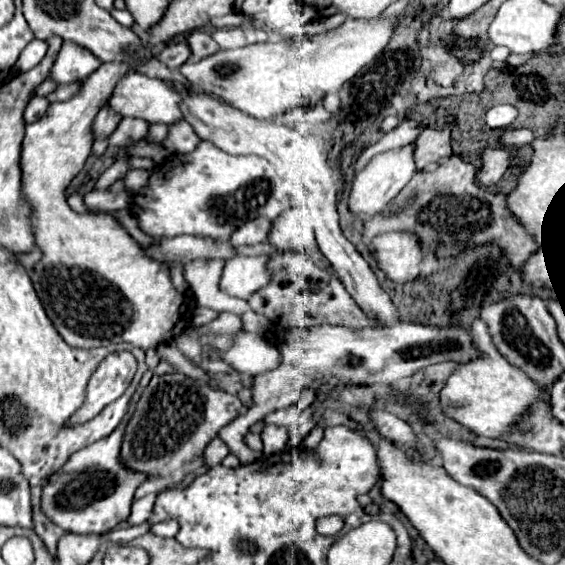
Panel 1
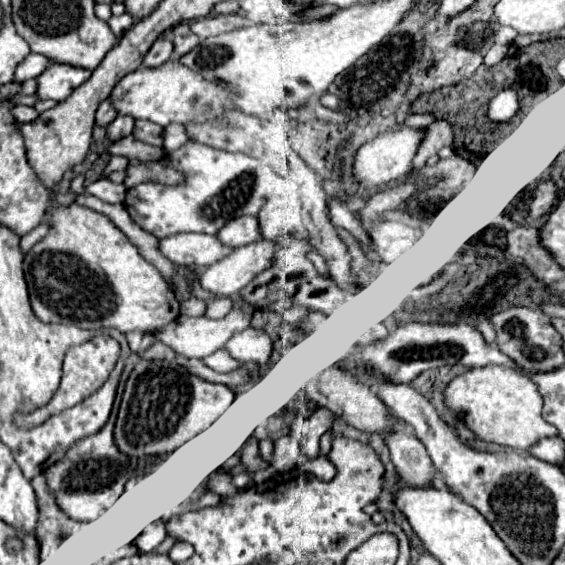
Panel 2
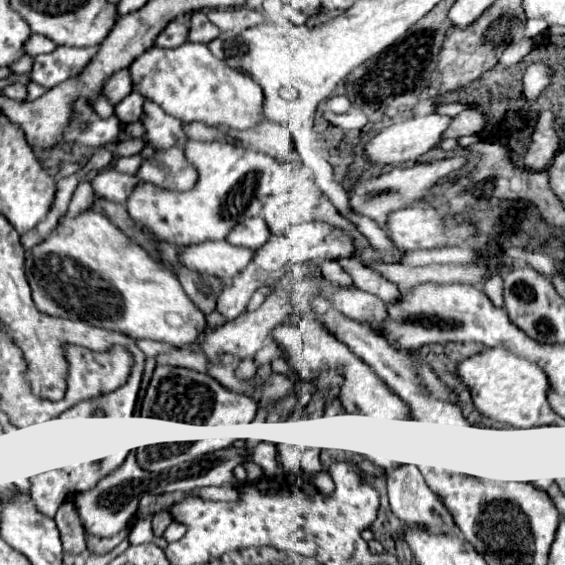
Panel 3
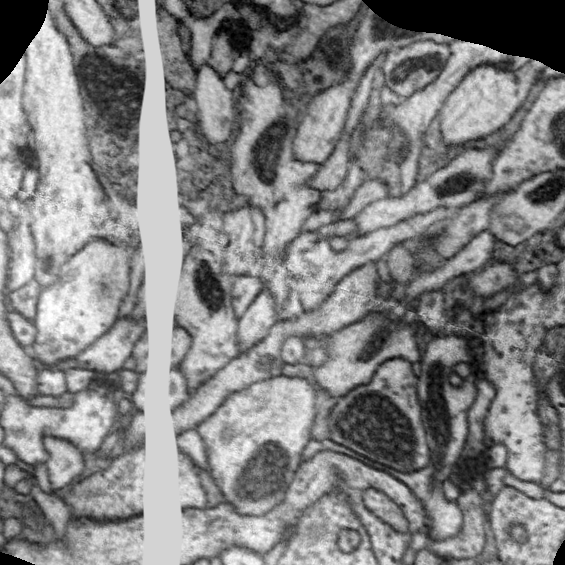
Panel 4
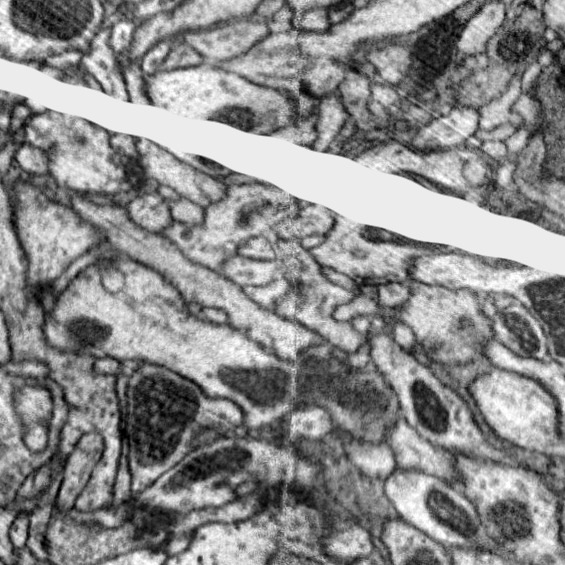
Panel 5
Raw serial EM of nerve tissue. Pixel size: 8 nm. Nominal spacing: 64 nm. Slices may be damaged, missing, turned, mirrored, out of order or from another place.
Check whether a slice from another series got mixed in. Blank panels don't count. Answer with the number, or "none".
none

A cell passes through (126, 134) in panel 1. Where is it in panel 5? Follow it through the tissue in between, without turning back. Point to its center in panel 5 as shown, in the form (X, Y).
(123, 143)

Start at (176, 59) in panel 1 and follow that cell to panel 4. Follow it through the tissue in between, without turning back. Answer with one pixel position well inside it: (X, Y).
(24, 330)

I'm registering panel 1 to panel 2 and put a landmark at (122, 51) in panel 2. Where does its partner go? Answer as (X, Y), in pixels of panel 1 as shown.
(131, 47)

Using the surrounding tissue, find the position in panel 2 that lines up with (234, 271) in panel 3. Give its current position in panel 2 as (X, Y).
(222, 264)

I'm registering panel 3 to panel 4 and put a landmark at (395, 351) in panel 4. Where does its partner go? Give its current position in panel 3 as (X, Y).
(262, 404)

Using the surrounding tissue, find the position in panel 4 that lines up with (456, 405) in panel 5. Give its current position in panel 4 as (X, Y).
(465, 152)

